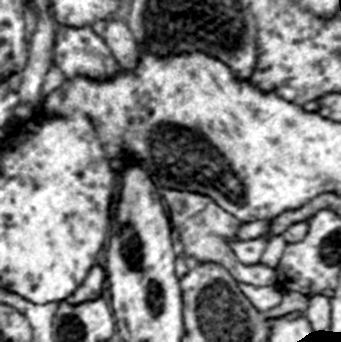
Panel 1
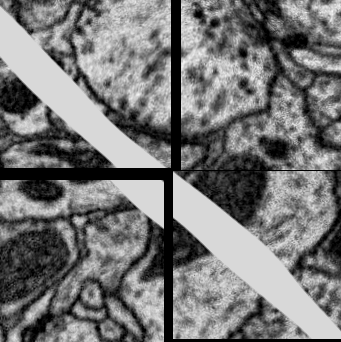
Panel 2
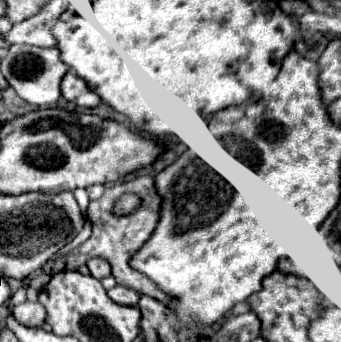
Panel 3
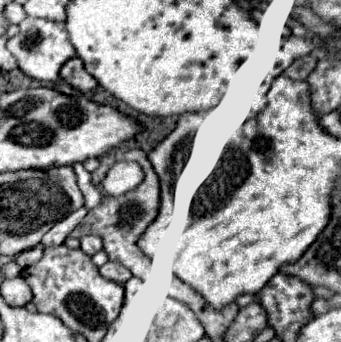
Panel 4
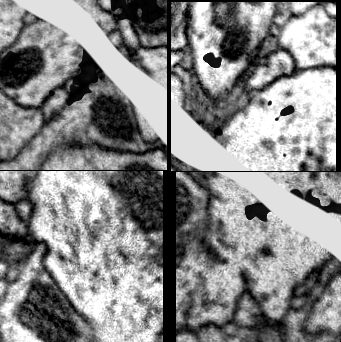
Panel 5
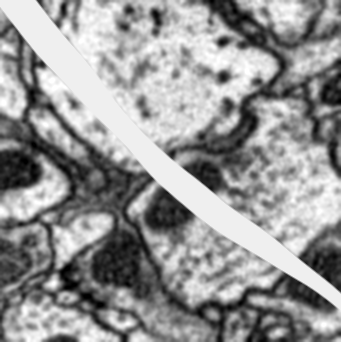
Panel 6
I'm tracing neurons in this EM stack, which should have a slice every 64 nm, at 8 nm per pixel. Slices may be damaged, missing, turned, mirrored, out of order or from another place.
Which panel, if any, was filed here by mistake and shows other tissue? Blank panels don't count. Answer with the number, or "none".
none

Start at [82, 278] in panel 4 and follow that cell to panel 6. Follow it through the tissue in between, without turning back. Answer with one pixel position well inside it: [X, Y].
[63, 340]

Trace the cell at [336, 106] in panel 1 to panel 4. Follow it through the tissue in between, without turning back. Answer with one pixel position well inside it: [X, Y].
[251, 320]

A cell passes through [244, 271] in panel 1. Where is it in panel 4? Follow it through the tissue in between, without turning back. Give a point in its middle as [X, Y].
[121, 221]

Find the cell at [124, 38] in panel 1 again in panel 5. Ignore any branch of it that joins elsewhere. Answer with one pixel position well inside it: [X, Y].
[187, 341]

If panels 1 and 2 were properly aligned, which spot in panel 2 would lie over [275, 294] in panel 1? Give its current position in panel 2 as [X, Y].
[39, 318]

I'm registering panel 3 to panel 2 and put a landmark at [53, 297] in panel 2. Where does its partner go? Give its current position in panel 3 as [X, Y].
[60, 257]

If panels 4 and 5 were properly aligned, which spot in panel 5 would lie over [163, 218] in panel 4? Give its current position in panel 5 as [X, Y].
[104, 147]

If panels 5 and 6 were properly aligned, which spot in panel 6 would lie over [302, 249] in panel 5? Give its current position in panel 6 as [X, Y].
[214, 40]

